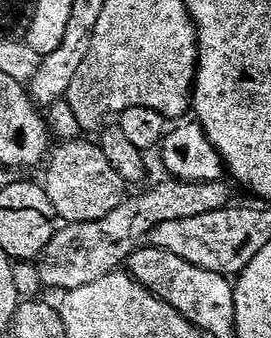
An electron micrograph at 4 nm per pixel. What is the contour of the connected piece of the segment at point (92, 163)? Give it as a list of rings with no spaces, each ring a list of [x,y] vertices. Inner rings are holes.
[[[70,138],[49,151],[45,159],[46,179],[44,185],[52,208],[63,223],[100,220],[120,204],[128,193],[127,183],[122,181],[120,172],[108,164],[108,156],[98,146],[97,141],[85,142],[82,138]]]

